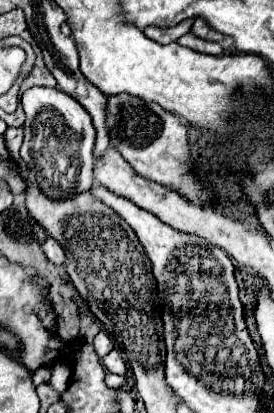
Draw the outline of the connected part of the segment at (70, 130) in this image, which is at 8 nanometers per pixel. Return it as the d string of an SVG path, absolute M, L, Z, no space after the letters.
M29 88L21 94L21 106L27 114L21 158L27 168L39 176L35 180L41 192L51 200L69 200L91 190L95 178L93 148L97 134L87 110L57 88Z

